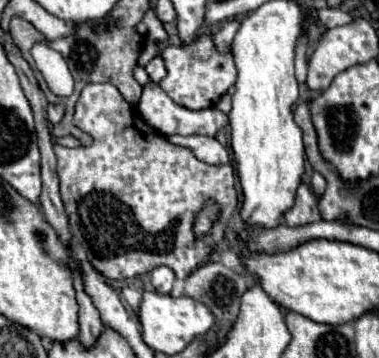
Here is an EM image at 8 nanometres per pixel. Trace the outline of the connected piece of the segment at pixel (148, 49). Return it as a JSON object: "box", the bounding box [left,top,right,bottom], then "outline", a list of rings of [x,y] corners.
{"box":[137,41,159,67],"outline":[[[147,41],[145,47],[143,47],[143,51],[141,51],[141,55],[139,55],[139,61],[137,63],[143,67],[143,65],[147,65],[157,55],[159,55],[159,45],[153,43],[153,41]]]}

